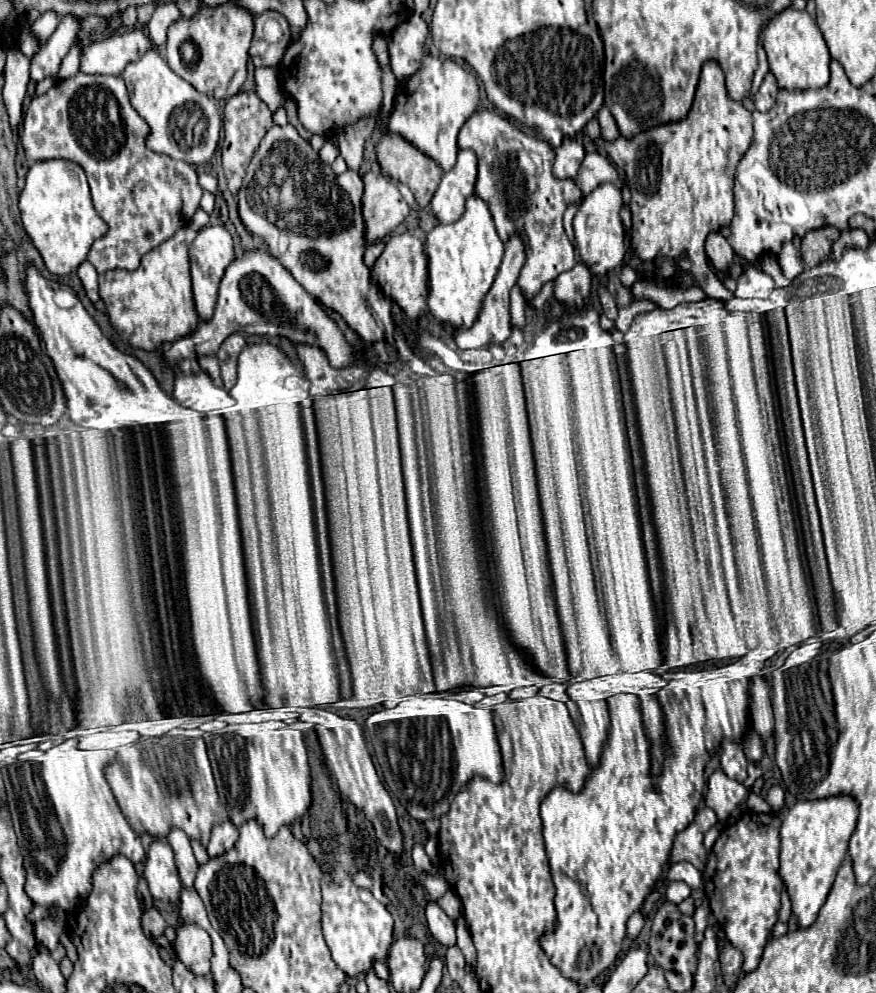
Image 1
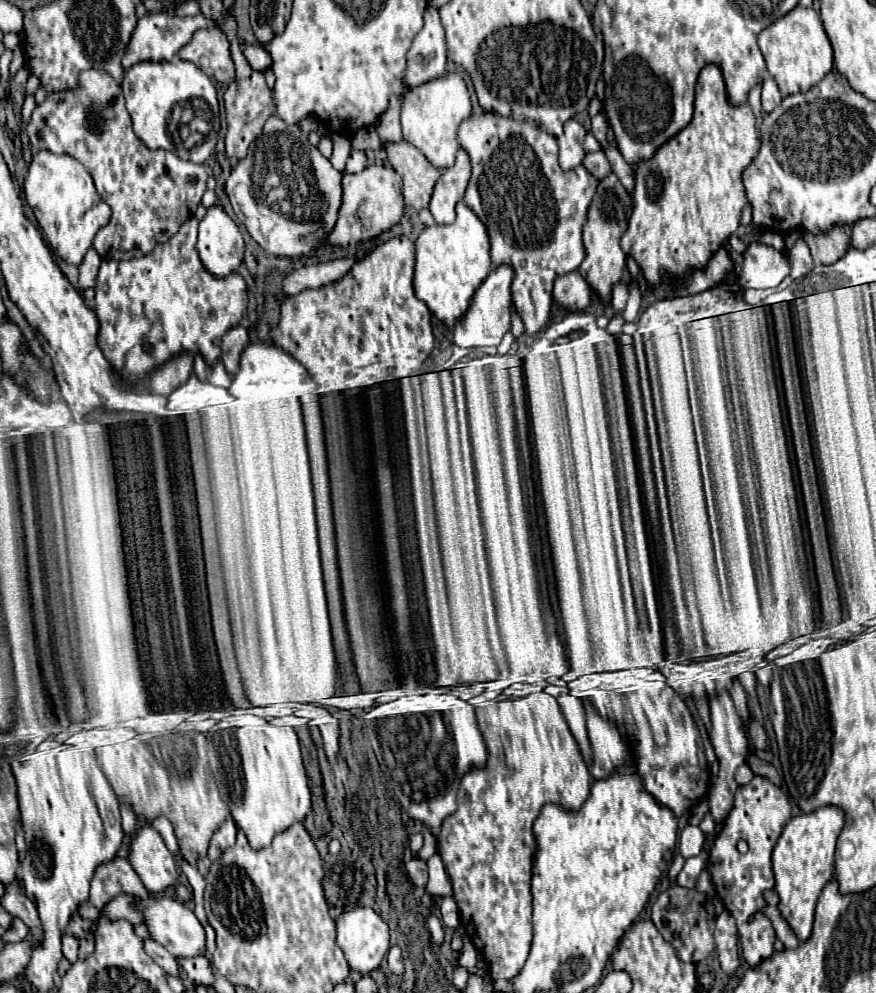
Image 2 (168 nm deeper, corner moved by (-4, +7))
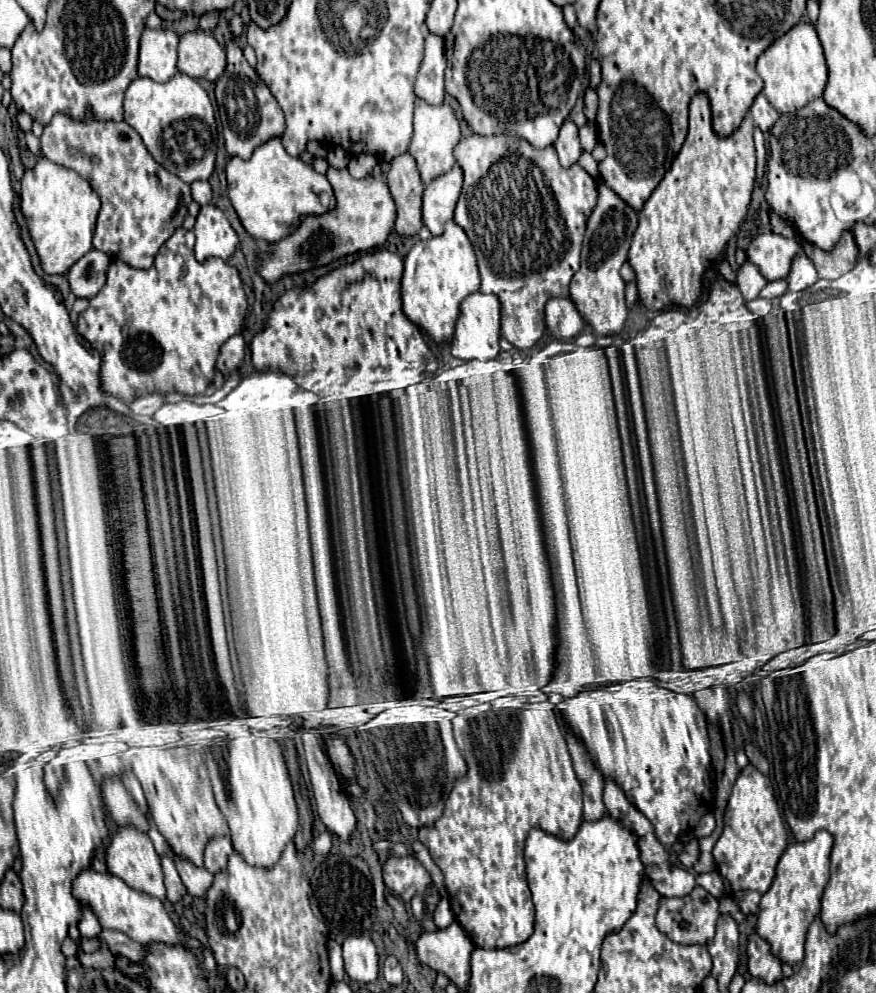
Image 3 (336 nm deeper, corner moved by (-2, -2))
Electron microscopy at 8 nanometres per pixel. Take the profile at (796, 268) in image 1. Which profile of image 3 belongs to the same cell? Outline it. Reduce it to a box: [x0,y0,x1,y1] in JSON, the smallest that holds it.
[788,252,818,292]

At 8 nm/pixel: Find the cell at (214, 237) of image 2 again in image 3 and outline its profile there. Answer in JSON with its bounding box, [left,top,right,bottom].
[196,204,238,262]

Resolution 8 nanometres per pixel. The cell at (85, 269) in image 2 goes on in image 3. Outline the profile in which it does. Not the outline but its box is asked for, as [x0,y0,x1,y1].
[68,250,110,298]

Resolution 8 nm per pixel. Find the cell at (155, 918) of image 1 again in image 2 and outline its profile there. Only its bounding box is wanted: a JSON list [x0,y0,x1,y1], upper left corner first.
[100,893,142,923]

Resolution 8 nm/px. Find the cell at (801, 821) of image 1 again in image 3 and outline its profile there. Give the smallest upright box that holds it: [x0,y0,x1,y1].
[756,830,834,964]

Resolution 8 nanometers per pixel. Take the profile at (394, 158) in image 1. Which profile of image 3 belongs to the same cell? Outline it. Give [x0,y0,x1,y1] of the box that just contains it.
[388,154,424,236]

